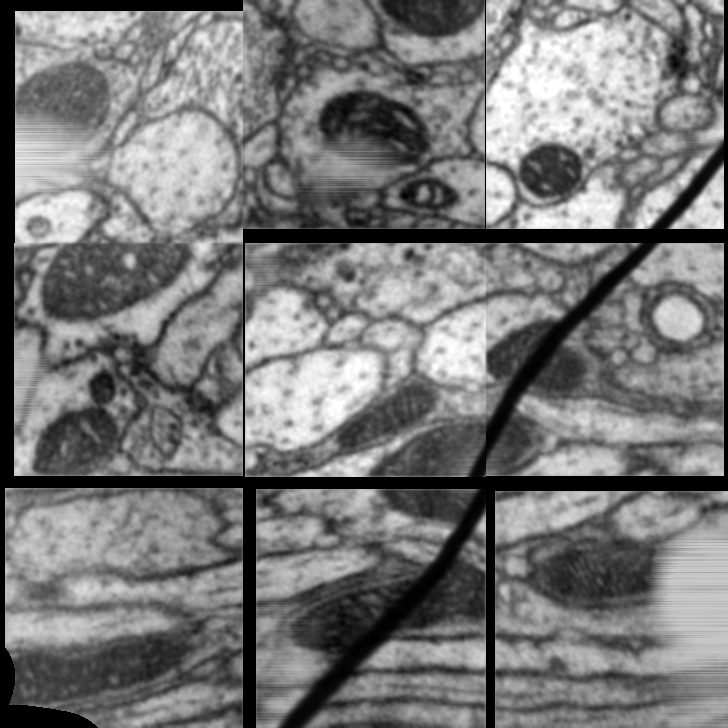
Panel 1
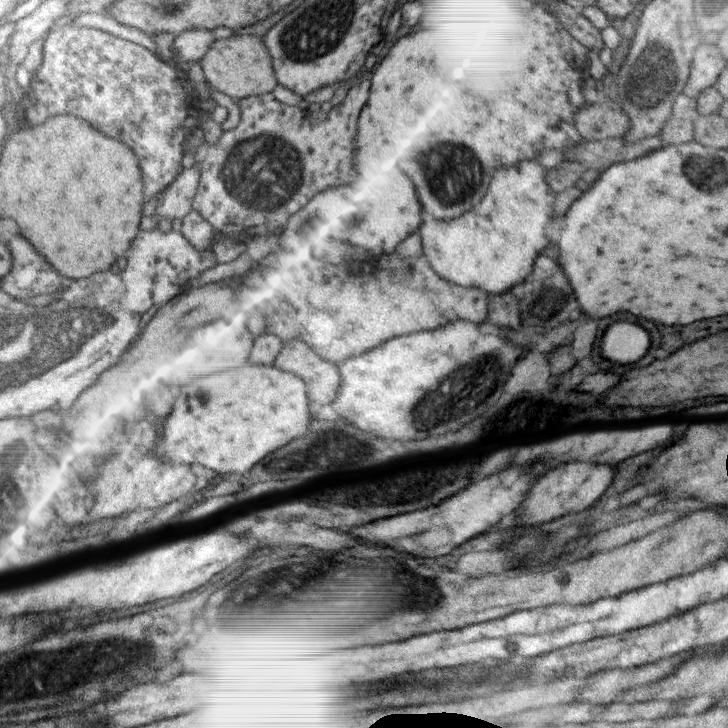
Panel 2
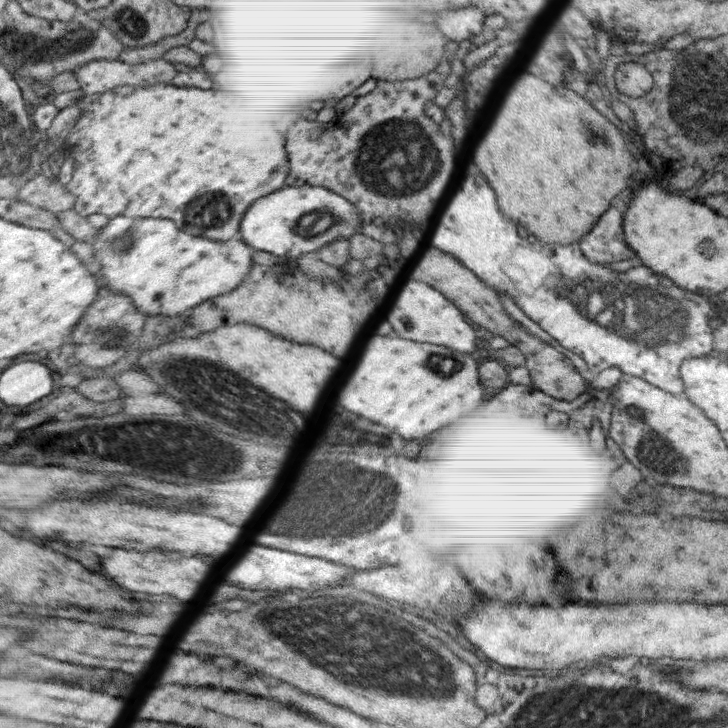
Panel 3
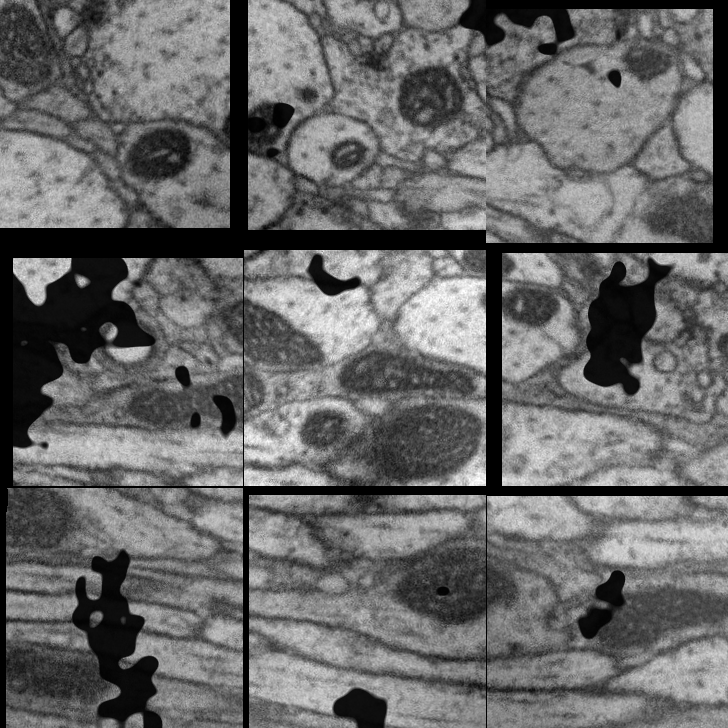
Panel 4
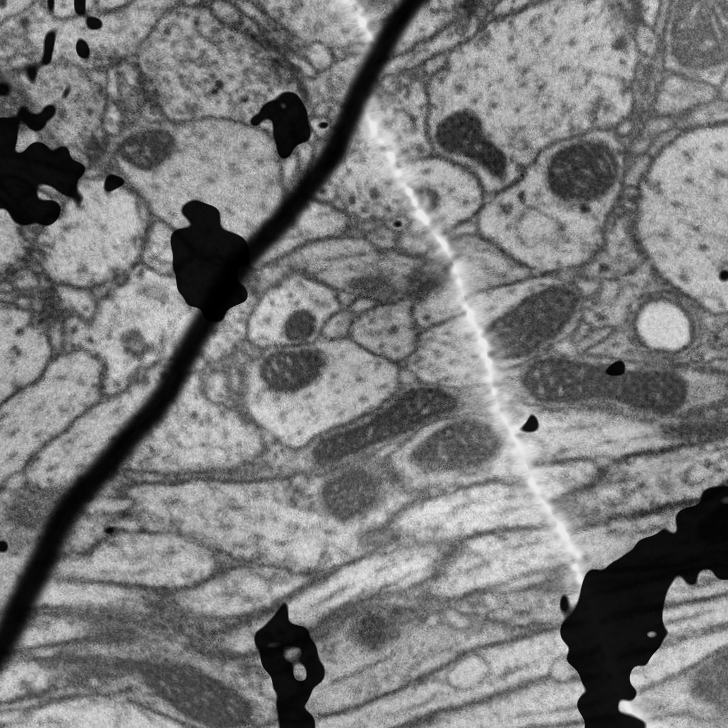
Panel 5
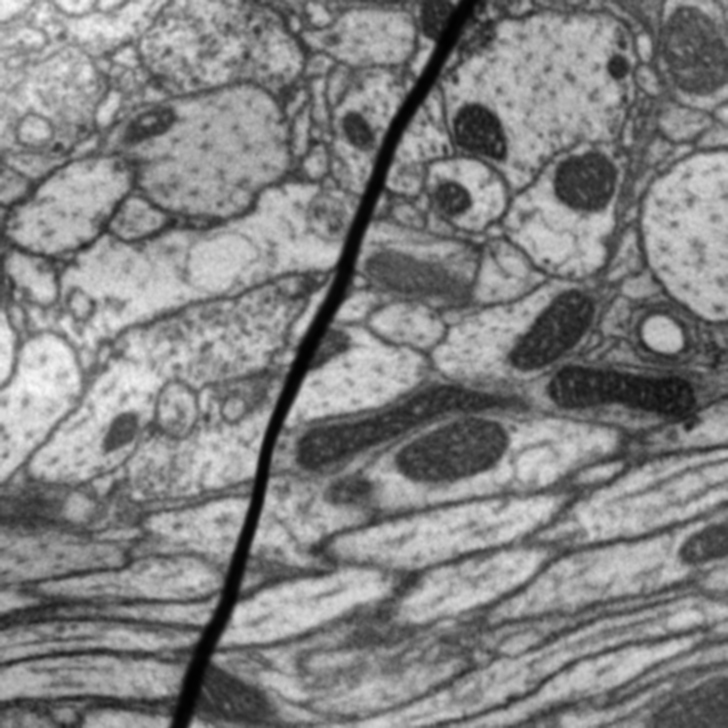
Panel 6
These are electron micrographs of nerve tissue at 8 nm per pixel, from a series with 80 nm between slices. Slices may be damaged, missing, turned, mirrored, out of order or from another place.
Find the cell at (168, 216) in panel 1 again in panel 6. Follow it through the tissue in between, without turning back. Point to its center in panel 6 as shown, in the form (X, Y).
(205, 153)

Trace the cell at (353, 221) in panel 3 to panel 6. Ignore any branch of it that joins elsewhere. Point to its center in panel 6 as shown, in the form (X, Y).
(468, 193)

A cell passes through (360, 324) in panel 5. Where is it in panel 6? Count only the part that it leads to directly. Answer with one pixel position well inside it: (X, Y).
(404, 323)

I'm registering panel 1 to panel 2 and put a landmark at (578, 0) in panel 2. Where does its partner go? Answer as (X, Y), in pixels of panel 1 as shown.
(681, 0)

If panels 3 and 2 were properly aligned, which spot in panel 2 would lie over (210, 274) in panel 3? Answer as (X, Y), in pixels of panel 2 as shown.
(469, 253)

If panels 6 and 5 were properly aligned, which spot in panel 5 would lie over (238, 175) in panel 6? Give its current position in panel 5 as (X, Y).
(251, 212)

